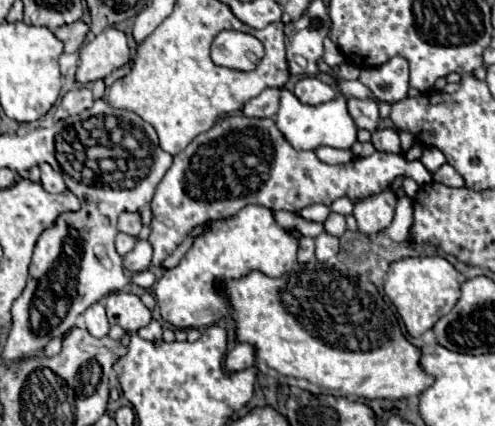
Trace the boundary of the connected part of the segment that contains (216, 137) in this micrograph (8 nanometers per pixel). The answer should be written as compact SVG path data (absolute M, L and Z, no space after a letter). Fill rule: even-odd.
M243 114L225 116L217 120L209 132L195 136L183 152L173 156L171 168L155 190L151 200L153 220L149 236L153 264L161 266L195 226L201 226L207 220L229 218L247 204L297 212L317 202L331 206L331 202L341 196L355 202L377 194L399 176L411 176L419 186L431 182L427 168L419 160L407 162L403 154L373 152L367 158L355 156L353 162L331 166L321 162L315 152L295 150L283 138L273 118L249 118Z

